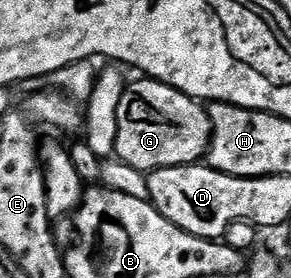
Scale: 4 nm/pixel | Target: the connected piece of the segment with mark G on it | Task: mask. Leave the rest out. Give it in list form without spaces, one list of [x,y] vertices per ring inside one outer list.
[[[137,79],[141,80],[132,81],[119,102],[116,159],[146,174],[157,168],[198,163],[213,139],[206,105],[158,80]]]

